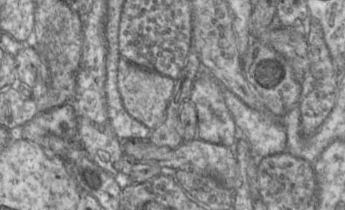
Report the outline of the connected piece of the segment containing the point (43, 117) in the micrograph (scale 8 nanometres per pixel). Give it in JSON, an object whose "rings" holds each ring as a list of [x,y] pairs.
{"rings":[[[70,102],[37,114],[33,119],[39,127],[67,140],[77,140],[78,124]]]}

